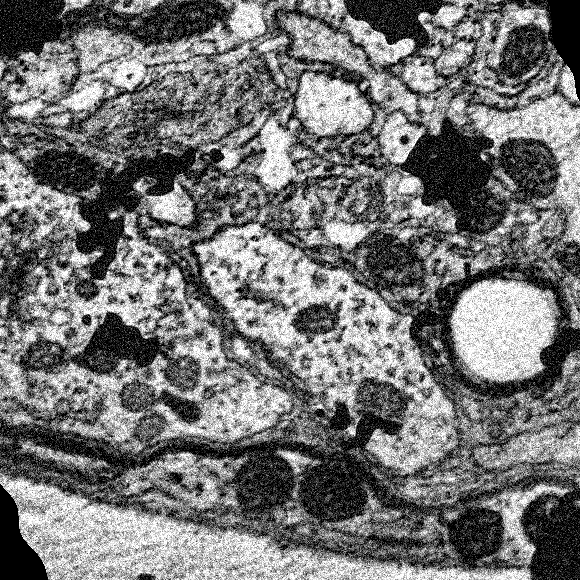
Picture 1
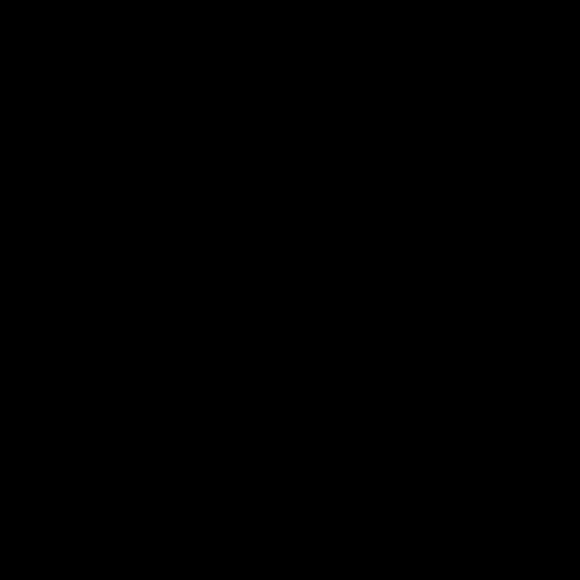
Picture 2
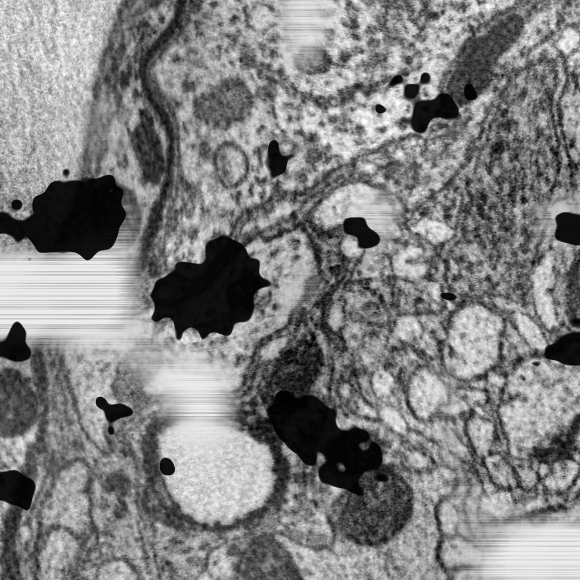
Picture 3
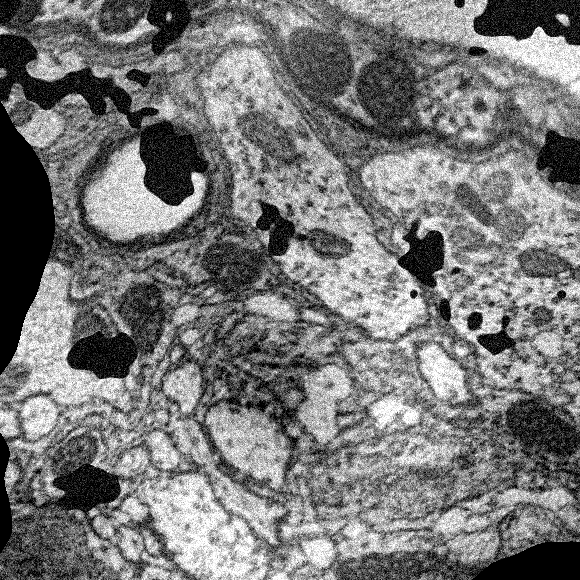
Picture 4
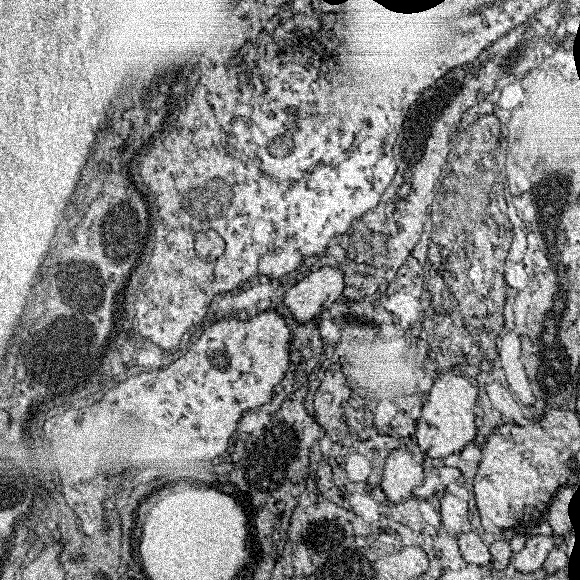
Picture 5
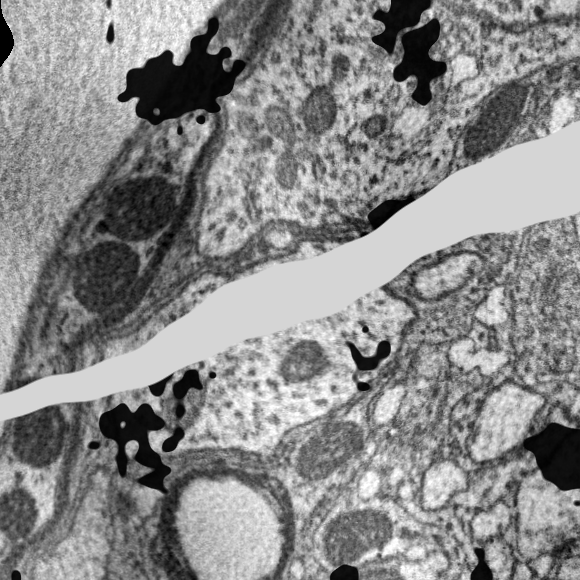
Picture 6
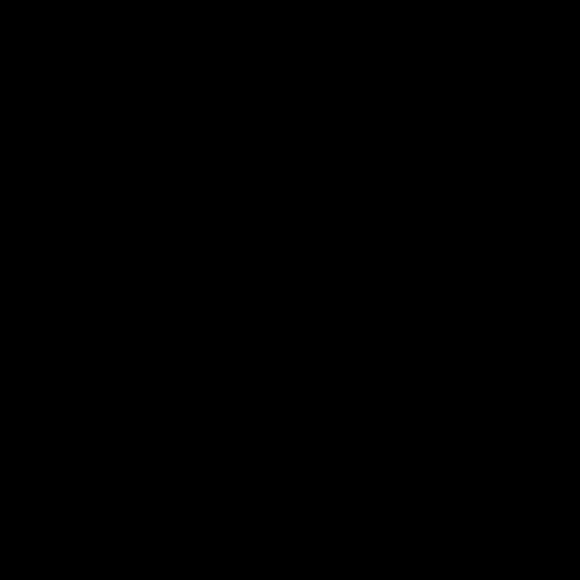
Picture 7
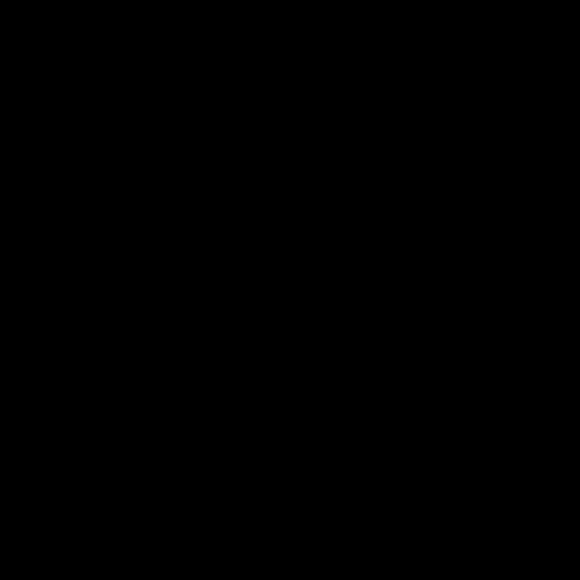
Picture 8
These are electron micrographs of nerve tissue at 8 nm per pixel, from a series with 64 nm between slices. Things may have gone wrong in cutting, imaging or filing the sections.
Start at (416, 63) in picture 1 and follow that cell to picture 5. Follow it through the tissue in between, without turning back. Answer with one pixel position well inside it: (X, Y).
(455, 512)

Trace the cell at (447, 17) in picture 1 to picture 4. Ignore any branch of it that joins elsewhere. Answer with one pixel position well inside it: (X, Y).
(137, 512)

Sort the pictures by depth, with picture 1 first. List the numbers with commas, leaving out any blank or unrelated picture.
1, 4, 6, 3, 5

